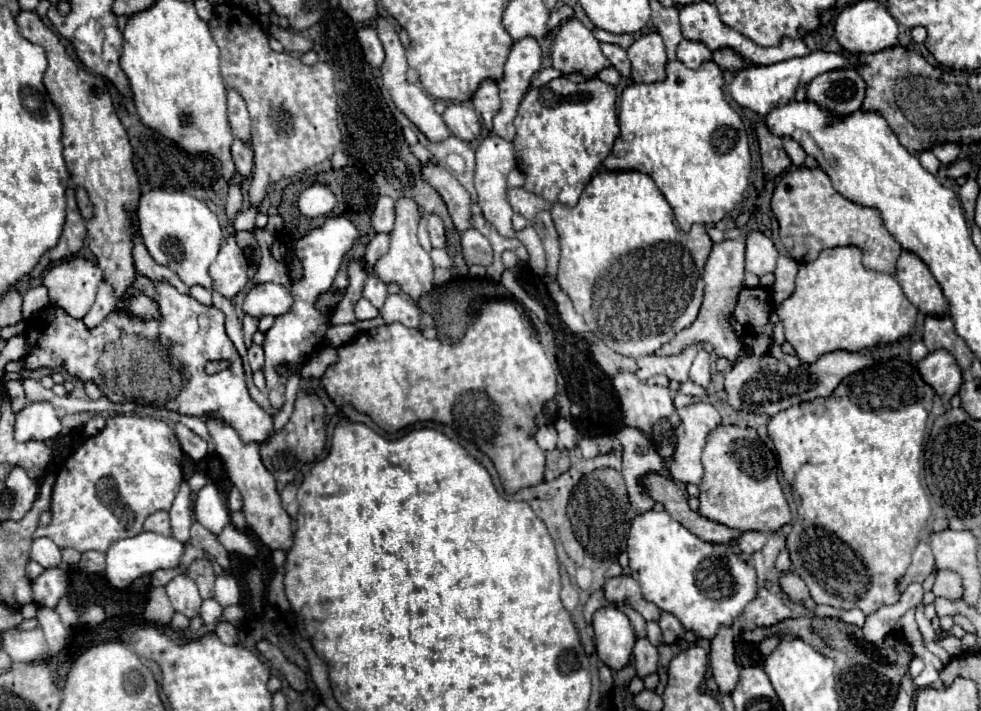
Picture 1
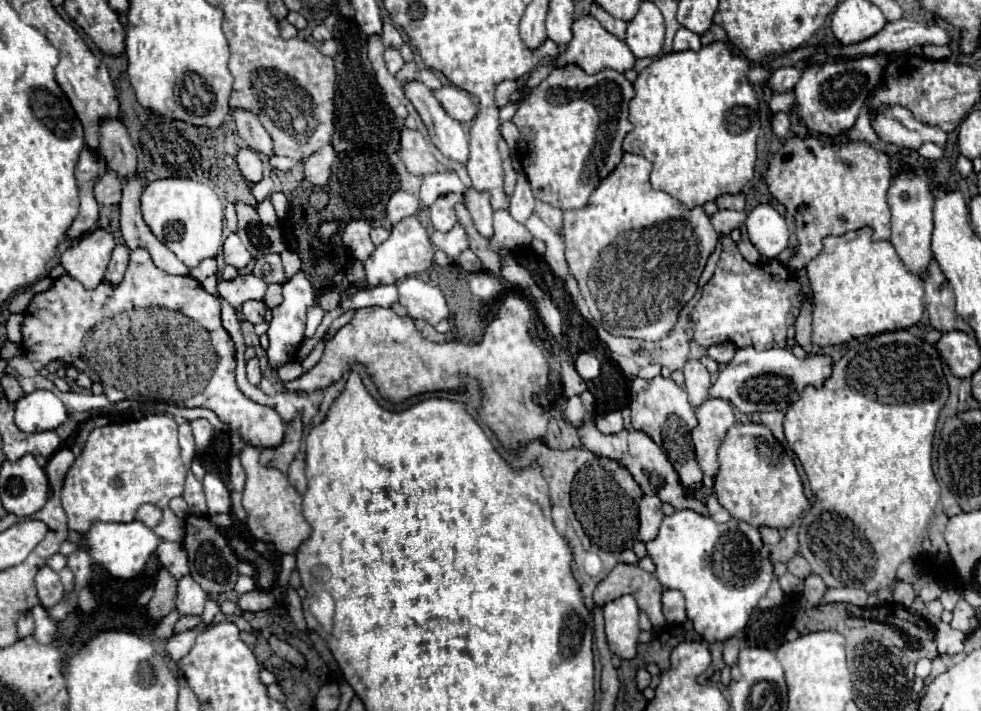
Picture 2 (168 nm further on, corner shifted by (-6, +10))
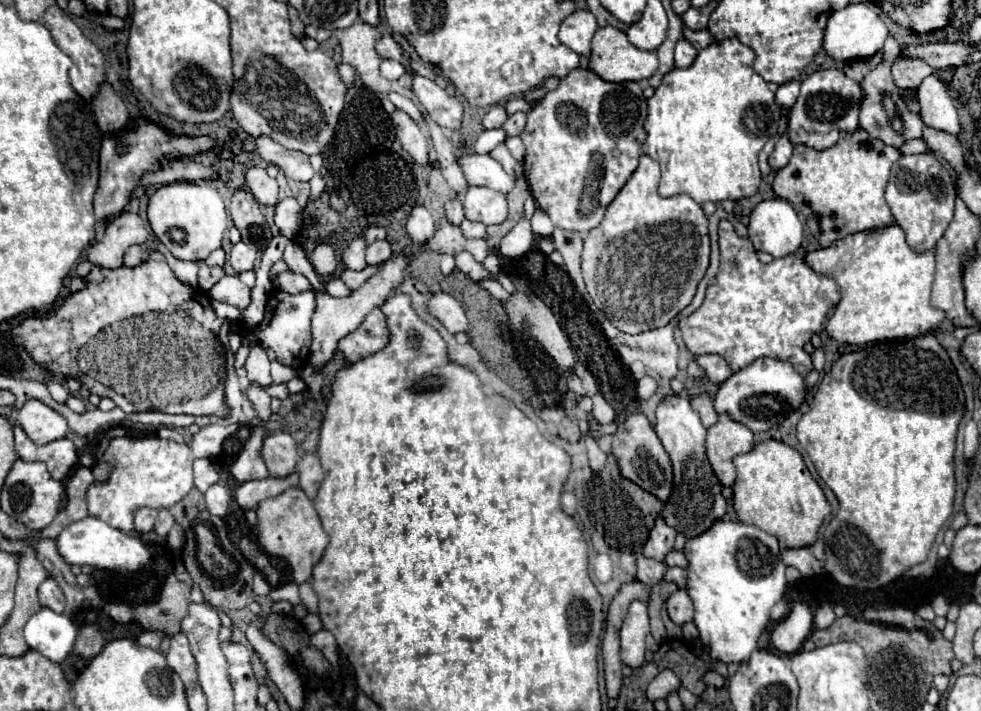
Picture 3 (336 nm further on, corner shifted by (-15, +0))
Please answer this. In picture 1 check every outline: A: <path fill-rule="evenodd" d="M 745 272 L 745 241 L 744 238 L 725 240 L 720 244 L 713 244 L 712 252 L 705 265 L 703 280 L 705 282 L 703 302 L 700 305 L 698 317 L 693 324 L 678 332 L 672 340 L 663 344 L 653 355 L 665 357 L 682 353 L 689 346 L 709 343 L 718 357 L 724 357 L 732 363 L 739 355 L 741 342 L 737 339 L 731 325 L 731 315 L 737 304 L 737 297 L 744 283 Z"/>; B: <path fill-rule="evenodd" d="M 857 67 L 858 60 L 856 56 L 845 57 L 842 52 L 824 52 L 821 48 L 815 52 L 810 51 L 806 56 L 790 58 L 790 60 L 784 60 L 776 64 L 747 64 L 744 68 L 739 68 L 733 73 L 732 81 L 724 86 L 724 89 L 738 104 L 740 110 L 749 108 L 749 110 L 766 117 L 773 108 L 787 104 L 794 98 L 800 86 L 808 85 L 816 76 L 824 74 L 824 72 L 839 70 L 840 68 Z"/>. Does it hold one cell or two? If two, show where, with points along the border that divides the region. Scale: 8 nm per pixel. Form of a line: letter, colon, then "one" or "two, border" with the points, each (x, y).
A: one
B: one

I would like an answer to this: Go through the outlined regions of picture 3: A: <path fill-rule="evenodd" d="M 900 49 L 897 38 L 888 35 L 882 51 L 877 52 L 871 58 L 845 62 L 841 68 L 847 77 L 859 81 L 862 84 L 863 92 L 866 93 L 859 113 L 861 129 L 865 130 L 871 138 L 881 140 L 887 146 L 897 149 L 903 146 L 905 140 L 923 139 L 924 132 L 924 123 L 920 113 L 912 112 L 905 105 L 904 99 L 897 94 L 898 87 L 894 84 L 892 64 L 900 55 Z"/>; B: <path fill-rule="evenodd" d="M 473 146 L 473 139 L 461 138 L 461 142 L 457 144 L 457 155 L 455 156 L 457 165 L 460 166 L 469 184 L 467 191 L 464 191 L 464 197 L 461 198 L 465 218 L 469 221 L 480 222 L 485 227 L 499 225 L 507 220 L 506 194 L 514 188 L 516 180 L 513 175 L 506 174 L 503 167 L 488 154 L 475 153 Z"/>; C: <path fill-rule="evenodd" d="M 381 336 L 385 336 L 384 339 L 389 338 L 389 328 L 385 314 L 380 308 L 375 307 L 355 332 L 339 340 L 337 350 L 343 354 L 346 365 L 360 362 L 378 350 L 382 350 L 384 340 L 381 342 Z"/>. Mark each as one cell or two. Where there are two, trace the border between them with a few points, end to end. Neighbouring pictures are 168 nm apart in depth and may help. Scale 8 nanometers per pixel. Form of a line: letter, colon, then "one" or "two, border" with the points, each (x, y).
A: two, border (882, 50), (882, 61), (861, 82)
B: two, border (469, 187), (471, 185), (484, 186), (505, 194)
C: one

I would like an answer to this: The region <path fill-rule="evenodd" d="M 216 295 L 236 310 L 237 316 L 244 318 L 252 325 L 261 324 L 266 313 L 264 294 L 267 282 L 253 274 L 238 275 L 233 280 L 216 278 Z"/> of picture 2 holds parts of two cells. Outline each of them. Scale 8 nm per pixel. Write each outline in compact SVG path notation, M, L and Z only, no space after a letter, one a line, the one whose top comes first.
M253 274L238 275L233 280L216 278L216 295L236 310L242 318L241 309L246 301L263 301L266 294L267 282L256 278Z
M246 301L241 309L242 318L251 322L252 325L261 324L264 320L266 309L264 301Z

